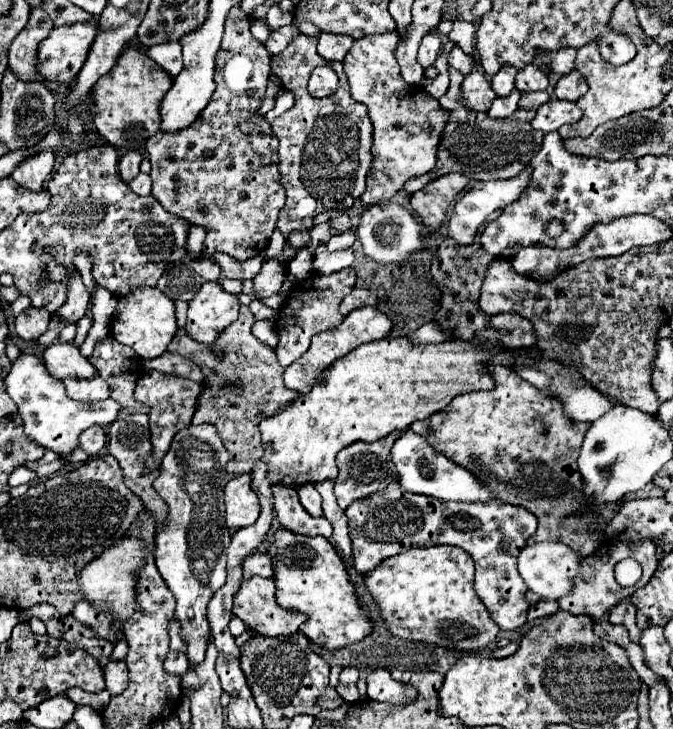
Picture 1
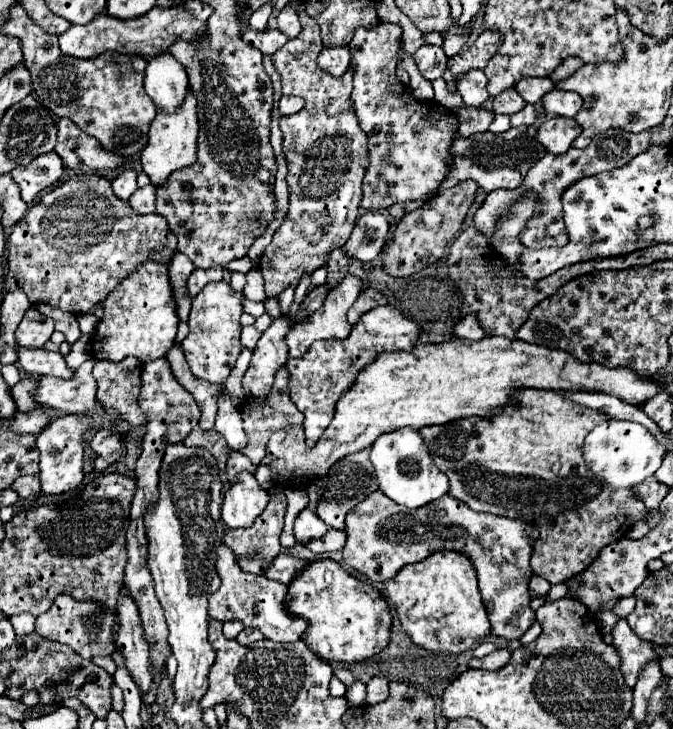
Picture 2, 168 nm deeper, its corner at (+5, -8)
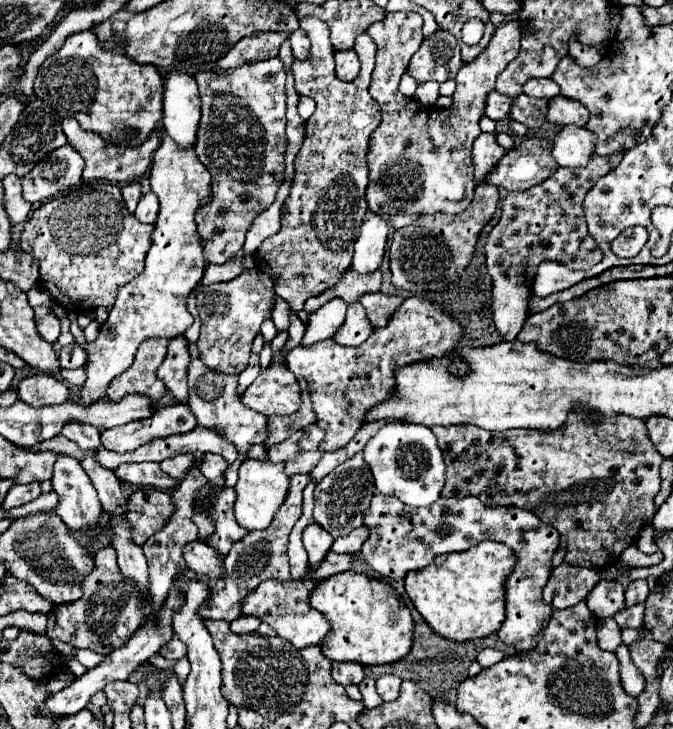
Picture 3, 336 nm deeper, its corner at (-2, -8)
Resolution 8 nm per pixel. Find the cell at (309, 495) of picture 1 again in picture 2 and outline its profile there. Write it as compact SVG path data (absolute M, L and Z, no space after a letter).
M310 508L302 510L302 514L298 514L298 518L294 522L294 536L296 536L298 544L320 538L320 536L326 534L326 530L328 530L328 526Z

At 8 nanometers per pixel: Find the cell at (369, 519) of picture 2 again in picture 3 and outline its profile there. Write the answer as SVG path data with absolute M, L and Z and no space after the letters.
M375 494L365 512L365 526L371 528L369 540L361 548L361 556L381 576L401 580L409 570L421 570L441 554L465 552L483 540L503 542L513 548L517 566L507 578L507 618L497 632L501 642L513 646L515 652L529 652L537 646L553 608L543 602L543 588L549 580L551 560L559 548L559 534L553 526L543 524L533 512L501 506L485 506L479 498L439 498L429 508L405 506L399 498Z

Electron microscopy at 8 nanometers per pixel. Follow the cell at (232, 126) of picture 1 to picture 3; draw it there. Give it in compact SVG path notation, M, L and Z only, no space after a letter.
M269 58L239 68L211 72L203 68L195 76L201 92L201 124L197 132L197 158L211 172L213 200L203 206L197 216L197 232L205 246L205 258L209 264L221 264L235 258L245 242L249 224L257 214L267 210L279 186L285 180L285 66L279 58Z

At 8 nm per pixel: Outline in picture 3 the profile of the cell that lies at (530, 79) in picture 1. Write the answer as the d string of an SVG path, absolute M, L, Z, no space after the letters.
M533 78L523 86L523 92L527 96L535 96L535 98L555 98L559 96L559 86L557 82L553 82L551 78Z

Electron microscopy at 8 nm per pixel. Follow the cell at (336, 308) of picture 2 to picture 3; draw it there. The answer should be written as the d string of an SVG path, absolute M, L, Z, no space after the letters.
M355 302L347 306L347 320L335 334L335 342L339 342L341 346L359 346L369 338L371 332L373 326L367 320L365 308L359 302Z

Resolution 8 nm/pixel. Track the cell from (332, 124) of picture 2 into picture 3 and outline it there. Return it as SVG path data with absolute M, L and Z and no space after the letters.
M301 18L301 30L311 40L311 58L305 62L295 60L291 70L295 74L295 90L297 94L311 96L317 102L315 114L305 122L305 142L295 158L295 180L291 186L291 192L287 200L283 202L281 214L283 214L283 226L277 234L269 236L253 254L257 270L269 274L275 278L275 292L281 296L293 312L303 310L303 304L307 298L317 296L325 292L327 288L333 288L341 274L351 268L351 256L353 256L353 242L357 238L357 230L367 214L367 200L365 200L365 188L367 188L367 140L371 132L381 122L381 108L377 102L373 102L369 94L369 82L371 72L375 66L375 52L377 46L373 38L369 38L367 32L363 32L355 39L354 50L361 64L359 76L353 82L343 82L335 74L334 53L335 50L329 42L329 28L325 28L325 22L317 18Z

